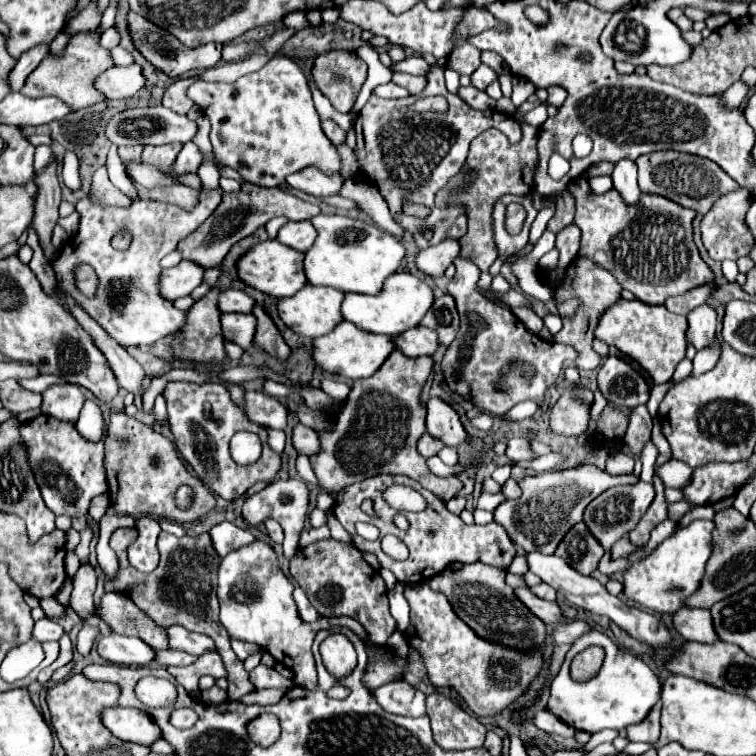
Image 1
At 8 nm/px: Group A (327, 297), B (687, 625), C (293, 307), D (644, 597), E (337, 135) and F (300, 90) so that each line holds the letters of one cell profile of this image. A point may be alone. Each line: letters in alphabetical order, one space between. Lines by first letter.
A C
B
D
E
F

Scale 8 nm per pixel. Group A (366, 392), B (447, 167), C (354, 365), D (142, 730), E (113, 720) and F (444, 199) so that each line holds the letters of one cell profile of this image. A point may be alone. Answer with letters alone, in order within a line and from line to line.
A
B
C
D E
F

